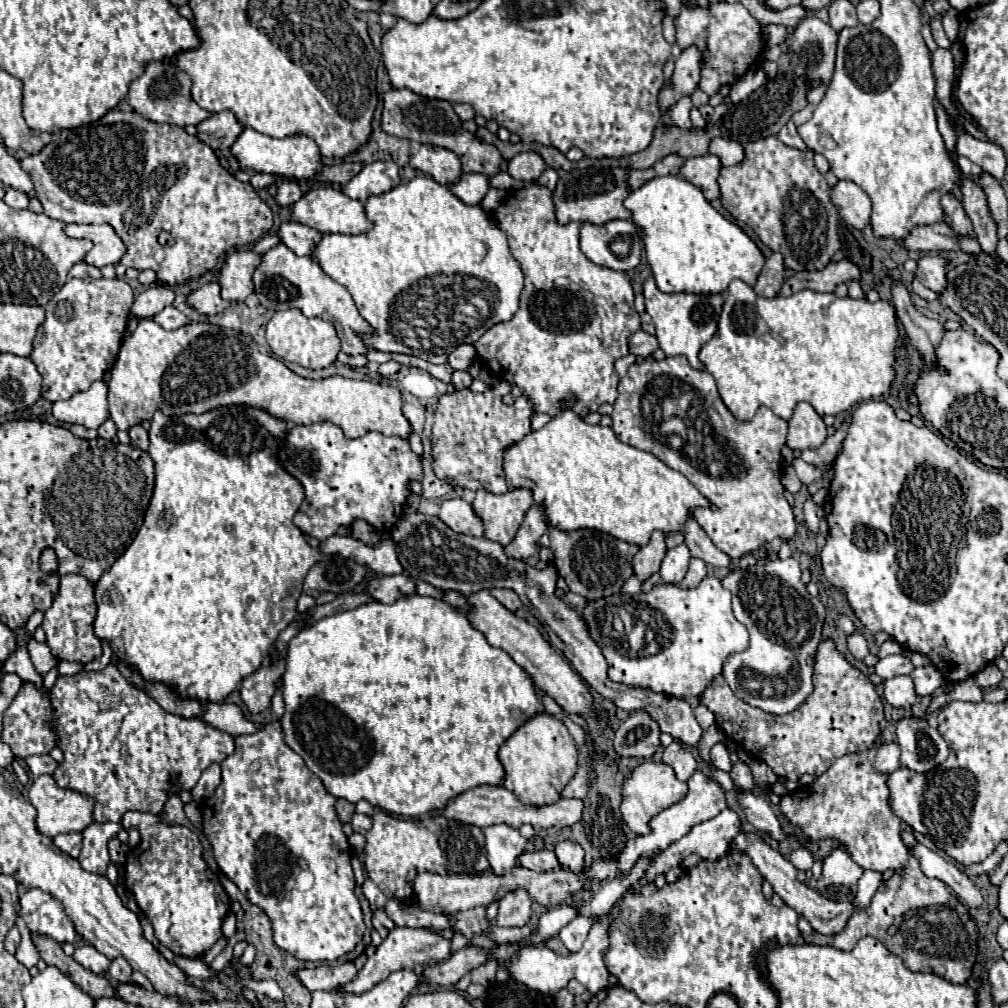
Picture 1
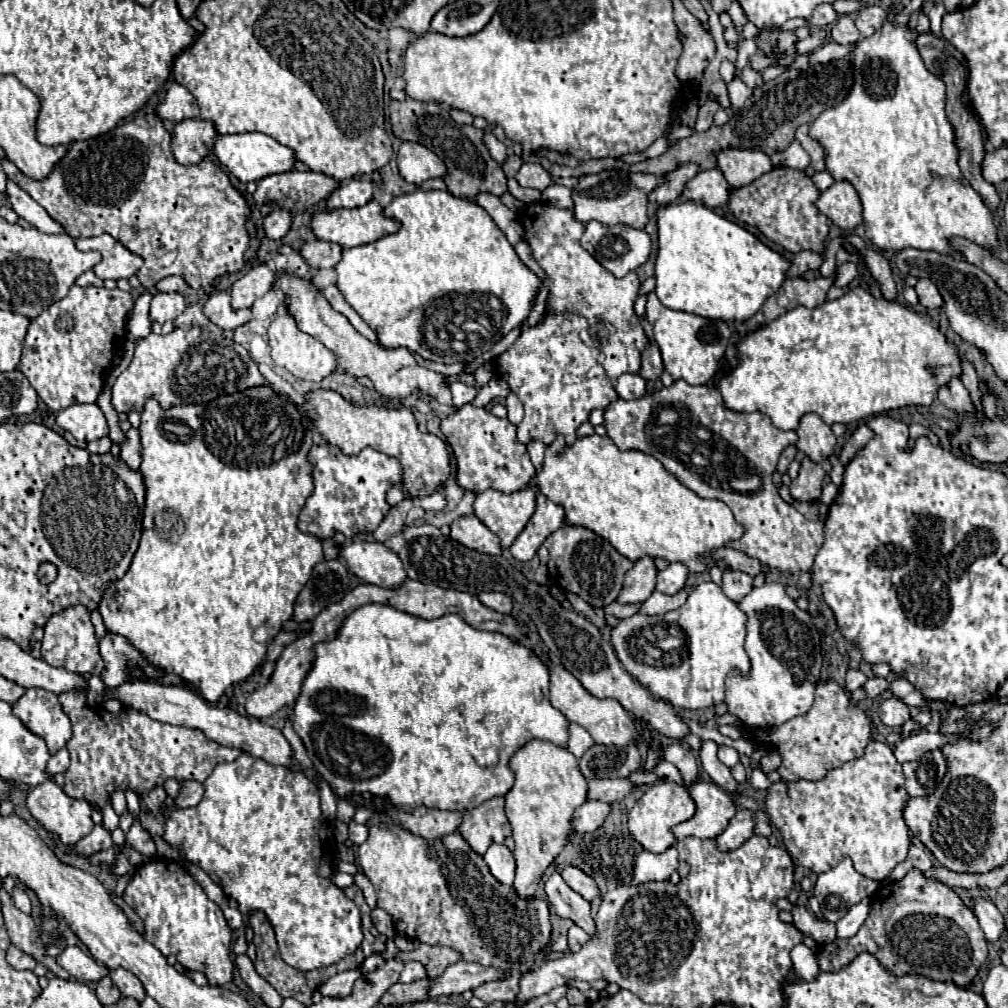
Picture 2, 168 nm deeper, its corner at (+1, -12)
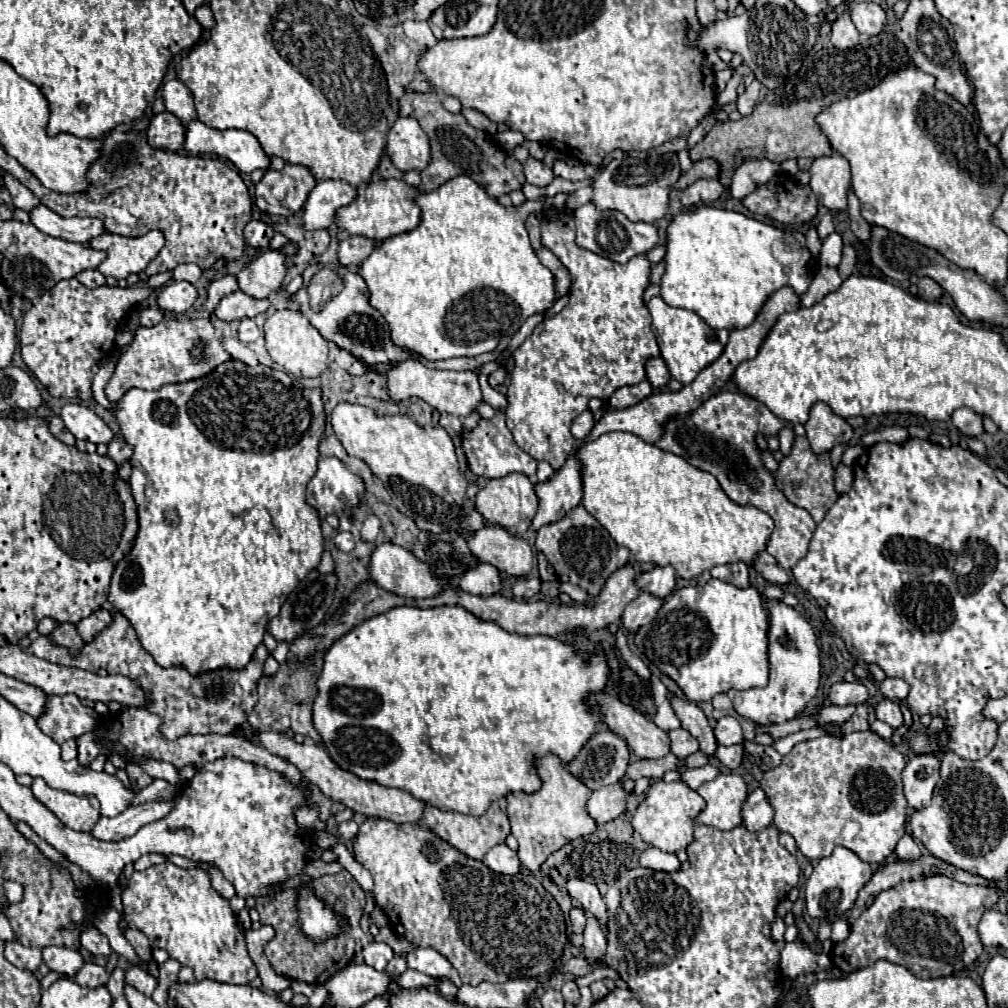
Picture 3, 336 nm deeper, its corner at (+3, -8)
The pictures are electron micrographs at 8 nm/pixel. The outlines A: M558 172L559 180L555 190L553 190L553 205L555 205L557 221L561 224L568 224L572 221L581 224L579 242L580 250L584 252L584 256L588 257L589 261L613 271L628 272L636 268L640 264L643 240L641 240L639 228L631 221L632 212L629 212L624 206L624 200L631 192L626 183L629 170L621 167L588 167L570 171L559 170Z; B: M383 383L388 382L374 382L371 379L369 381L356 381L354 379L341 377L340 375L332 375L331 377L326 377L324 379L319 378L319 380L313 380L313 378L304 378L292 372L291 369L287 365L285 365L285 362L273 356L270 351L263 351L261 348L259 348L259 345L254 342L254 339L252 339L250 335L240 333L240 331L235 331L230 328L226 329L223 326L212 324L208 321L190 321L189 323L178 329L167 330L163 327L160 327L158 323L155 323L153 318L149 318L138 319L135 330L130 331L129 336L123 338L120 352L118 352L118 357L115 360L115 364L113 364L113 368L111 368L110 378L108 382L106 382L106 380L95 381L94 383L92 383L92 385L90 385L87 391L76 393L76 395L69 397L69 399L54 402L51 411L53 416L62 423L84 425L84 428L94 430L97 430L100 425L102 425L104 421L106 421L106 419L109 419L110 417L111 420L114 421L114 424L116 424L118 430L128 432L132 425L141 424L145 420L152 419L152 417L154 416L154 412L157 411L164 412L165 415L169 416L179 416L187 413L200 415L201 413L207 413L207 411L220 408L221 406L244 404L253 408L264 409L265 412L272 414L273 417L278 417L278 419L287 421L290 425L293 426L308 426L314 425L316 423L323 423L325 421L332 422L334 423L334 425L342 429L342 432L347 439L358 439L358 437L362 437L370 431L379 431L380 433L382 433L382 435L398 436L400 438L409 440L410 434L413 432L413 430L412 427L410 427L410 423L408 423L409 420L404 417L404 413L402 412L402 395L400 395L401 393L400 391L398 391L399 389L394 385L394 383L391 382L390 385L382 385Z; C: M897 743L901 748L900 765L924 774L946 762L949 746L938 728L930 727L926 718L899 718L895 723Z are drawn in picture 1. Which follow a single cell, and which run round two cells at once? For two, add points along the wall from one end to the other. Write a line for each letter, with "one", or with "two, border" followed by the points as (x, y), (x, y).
A: two, border (630, 220), (613, 218), (602, 224), (593, 224), (588, 221), (584, 221), (581, 224)
B: two, border (107, 382), (106, 397), (110, 416)
C: one

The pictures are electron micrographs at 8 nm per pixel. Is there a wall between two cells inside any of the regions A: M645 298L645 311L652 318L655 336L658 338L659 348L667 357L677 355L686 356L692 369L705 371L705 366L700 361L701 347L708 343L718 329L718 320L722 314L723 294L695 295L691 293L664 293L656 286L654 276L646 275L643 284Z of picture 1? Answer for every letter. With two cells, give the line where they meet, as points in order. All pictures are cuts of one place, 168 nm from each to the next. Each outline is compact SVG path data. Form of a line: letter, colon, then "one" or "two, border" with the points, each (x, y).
A: one

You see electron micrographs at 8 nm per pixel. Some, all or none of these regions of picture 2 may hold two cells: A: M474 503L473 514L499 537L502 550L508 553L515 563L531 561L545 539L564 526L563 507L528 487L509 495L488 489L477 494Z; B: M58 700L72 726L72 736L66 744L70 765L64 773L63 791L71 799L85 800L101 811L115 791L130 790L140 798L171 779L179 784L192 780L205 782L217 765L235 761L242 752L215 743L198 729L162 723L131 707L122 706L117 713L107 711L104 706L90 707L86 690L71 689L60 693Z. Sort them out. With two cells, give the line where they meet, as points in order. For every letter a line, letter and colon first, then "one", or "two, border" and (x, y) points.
A: two, border (537, 493), (532, 514), (506, 552)
B: one

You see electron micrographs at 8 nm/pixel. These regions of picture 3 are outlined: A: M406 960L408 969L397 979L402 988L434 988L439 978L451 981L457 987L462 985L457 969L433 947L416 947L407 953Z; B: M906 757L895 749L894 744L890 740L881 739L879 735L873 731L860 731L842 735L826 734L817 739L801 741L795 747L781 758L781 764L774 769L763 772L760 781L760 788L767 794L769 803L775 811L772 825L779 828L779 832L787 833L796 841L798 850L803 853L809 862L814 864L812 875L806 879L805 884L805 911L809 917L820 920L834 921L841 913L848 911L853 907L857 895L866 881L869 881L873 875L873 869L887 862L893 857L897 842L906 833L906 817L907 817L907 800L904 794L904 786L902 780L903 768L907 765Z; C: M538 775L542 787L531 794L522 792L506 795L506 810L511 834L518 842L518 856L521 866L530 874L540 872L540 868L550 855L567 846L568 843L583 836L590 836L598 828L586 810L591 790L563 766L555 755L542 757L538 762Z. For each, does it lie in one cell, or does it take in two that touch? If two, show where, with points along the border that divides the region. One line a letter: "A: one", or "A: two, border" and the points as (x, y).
A: two, border (408, 968), (414, 968), (436, 979)
B: two, border (813, 863), (819, 858), (827, 856), (838, 845), (841, 845), (855, 852), (873, 867)
C: one

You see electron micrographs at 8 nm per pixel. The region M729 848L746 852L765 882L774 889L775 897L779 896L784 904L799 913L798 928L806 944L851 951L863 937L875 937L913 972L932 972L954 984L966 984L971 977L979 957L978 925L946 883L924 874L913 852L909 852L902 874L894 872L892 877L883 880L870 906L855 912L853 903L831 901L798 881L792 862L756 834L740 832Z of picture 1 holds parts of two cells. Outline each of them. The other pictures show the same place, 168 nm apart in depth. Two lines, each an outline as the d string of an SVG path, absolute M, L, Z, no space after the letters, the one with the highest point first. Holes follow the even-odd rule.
M740 832L736 838L733 838L729 848L737 849L737 852L746 852L765 882L770 883L774 889L775 897L779 896L783 899L784 904L796 910L799 916L804 917L804 919L810 923L813 930L821 935L840 933L840 931L844 929L844 926L846 926L848 918L854 914L855 909L853 903L831 901L831 899L822 897L815 888L808 887L807 884L802 884L798 881L796 876L797 870L796 867L792 865L792 862L784 858L778 850L775 851L775 849L768 845L768 843L765 843L764 840L756 834L752 832Z
M910 851L902 874L894 872L892 877L883 880L870 906L854 912L840 933L821 935L802 916L799 916L798 928L806 944L842 951L851 951L863 937L875 937L913 972L932 972L949 983L966 984L979 957L978 925L970 916L967 906L946 883L924 874L919 859Z

